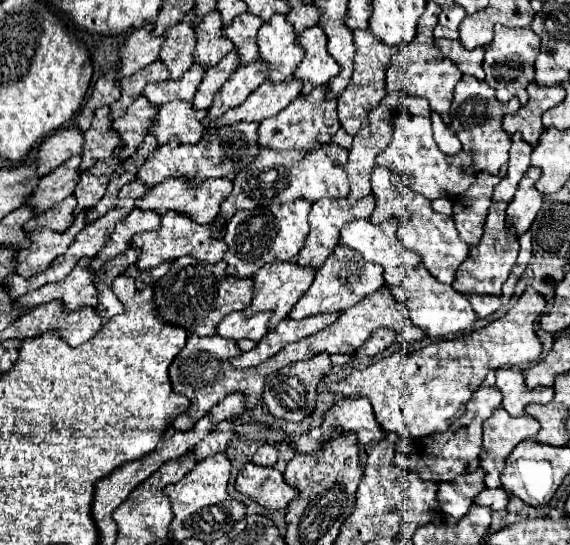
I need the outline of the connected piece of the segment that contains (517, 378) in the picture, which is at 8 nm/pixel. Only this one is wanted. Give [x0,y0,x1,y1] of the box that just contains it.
[496,370,554,416]

